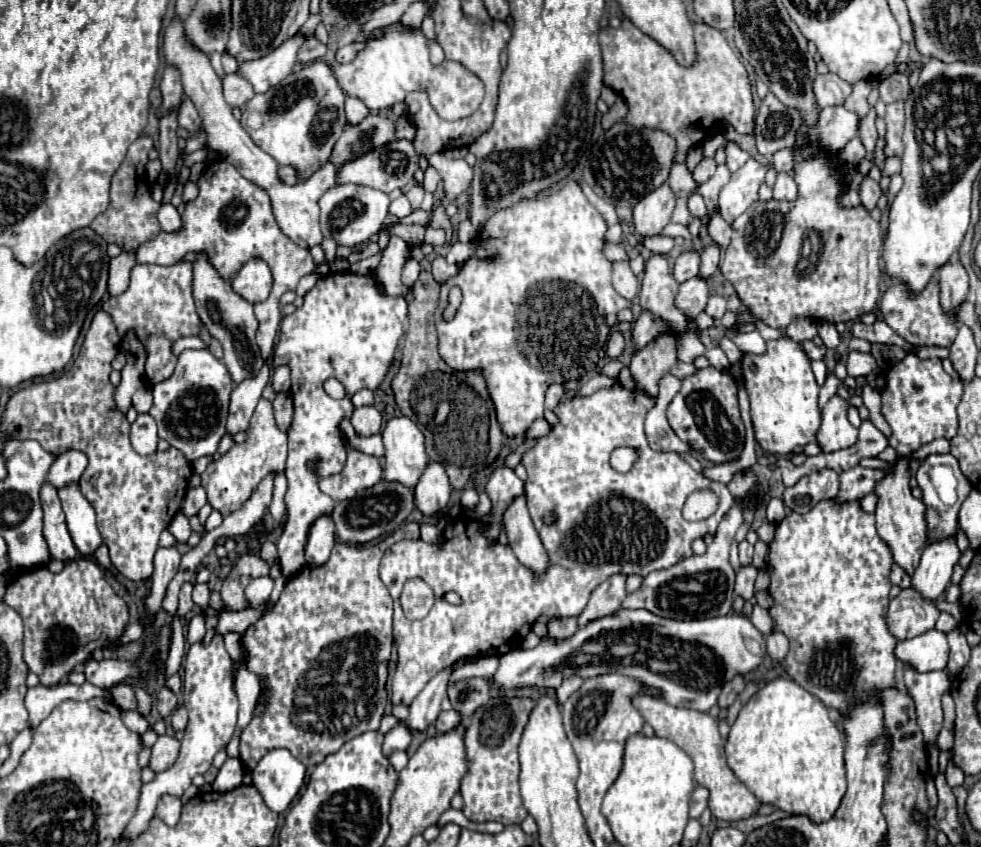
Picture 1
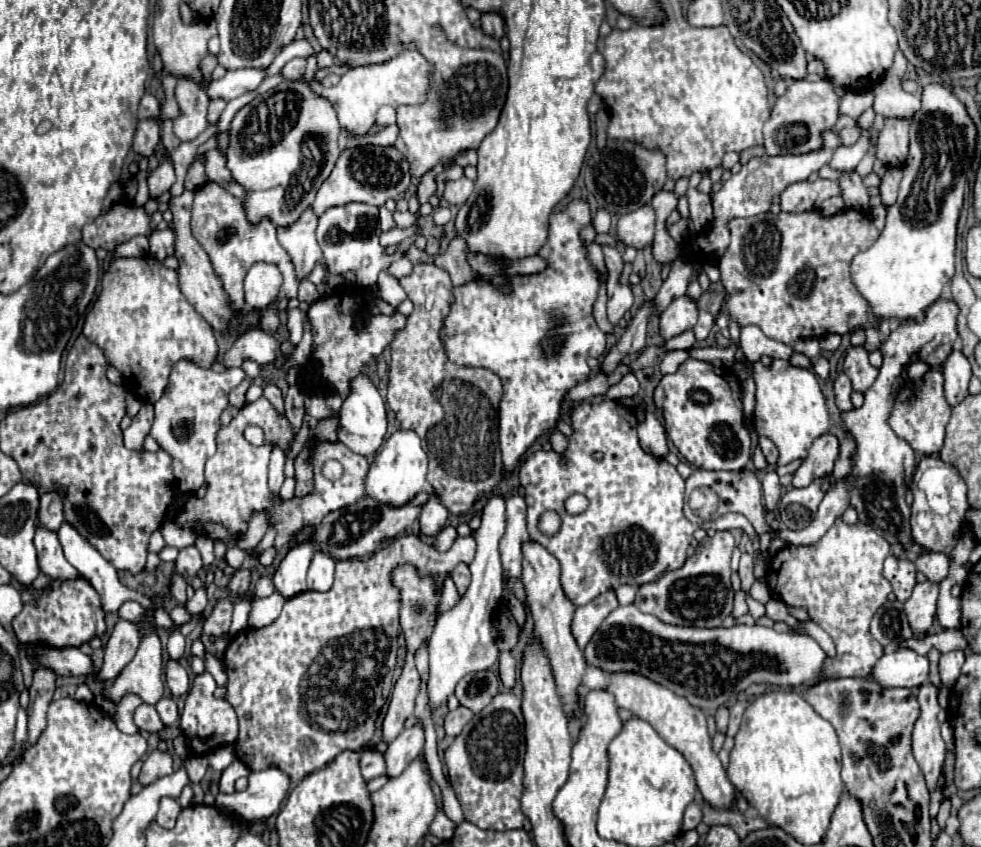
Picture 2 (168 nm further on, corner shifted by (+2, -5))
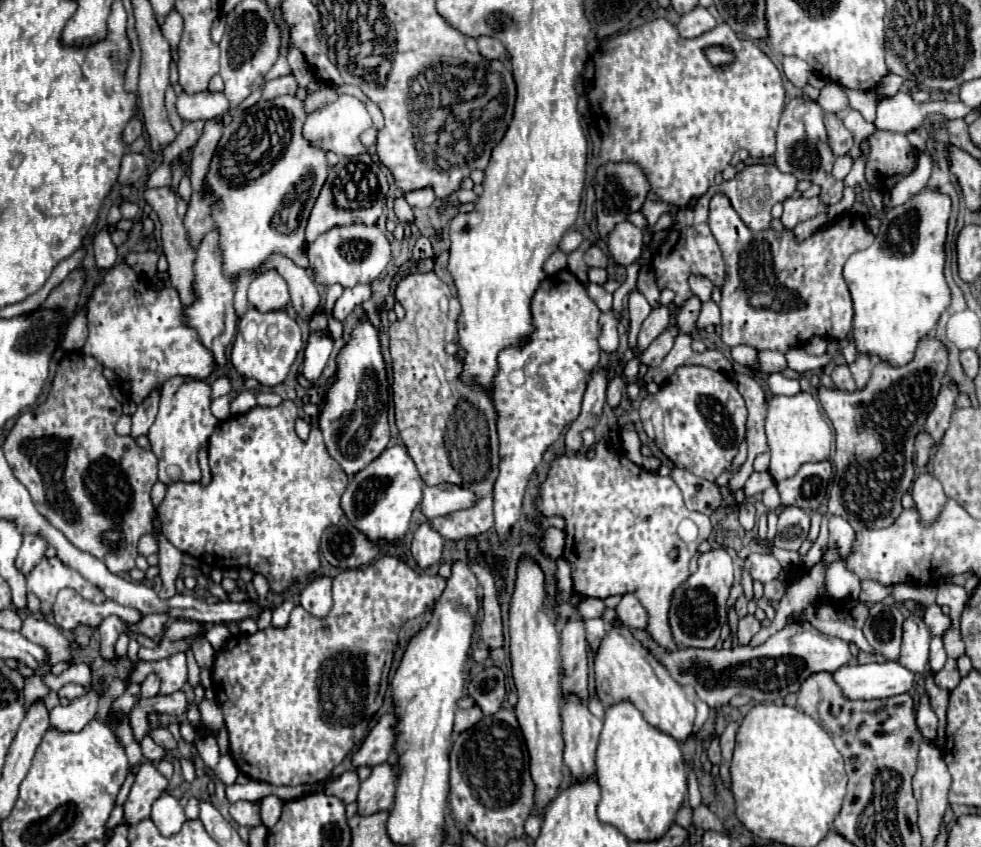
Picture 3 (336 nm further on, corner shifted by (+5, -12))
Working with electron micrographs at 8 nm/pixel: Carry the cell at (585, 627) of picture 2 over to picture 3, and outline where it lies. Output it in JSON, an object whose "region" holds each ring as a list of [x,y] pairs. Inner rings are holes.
{"region":[[[570,619],[562,629],[562,691],[588,697],[588,643],[584,619]]]}

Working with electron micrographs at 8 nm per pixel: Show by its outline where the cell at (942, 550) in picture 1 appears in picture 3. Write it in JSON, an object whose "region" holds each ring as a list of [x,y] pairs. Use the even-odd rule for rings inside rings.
{"region":[[[912,613],[904,619],[904,635],[902,635],[902,651],[900,651],[900,665],[912,669],[914,673],[924,673],[928,663],[928,647],[930,647],[930,633],[918,613]]]}

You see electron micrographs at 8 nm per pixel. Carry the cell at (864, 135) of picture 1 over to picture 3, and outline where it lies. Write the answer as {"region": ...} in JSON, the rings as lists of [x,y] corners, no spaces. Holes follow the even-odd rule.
{"region":[[[826,113],[824,123],[826,123],[826,129],[828,129],[828,143],[830,143],[832,151],[834,151],[834,155],[836,157],[846,155],[854,145],[852,133],[844,127],[844,123],[842,123],[842,119],[838,115]]]}

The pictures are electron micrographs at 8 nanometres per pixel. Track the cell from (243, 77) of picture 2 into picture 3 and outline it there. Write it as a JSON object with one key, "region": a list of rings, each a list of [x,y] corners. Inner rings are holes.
{"region":[[[204,91],[204,93],[196,93],[196,95],[182,93],[176,103],[178,115],[186,121],[212,119],[212,117],[228,111],[228,107],[230,107],[228,97],[224,93],[212,93],[212,91]]]}

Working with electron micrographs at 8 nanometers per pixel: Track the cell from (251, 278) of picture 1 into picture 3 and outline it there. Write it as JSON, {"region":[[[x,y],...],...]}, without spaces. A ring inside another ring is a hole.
{"region":[[[276,271],[260,275],[248,287],[248,303],[260,313],[284,309],[290,303],[286,281]]]}

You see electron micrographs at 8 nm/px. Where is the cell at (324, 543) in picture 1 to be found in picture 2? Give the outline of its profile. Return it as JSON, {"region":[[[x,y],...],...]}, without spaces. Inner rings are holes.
{"region":[[[315,552],[307,574],[307,590],[327,592],[333,586],[333,576],[335,576],[335,560],[325,552]]]}

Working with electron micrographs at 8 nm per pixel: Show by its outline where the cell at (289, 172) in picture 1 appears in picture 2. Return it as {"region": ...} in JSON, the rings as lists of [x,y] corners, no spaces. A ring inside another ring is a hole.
{"region":[[[213,148],[213,150],[207,150],[203,154],[203,164],[205,164],[205,174],[207,174],[207,180],[209,182],[215,182],[219,186],[223,186],[229,194],[237,196],[237,198],[243,198],[245,192],[243,188],[233,180],[231,172],[227,170],[225,166],[225,156],[219,154],[219,148]]]}

